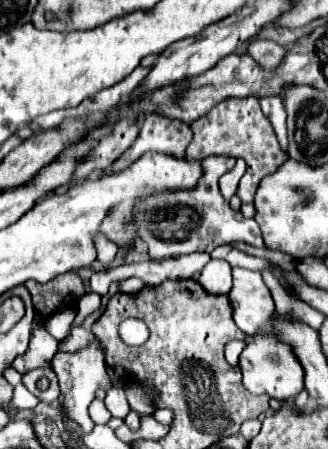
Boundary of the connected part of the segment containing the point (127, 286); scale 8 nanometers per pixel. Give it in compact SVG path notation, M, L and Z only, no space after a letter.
M131 277L120 282L119 289L123 293L133 293L140 290L144 286L145 283L141 279Z

